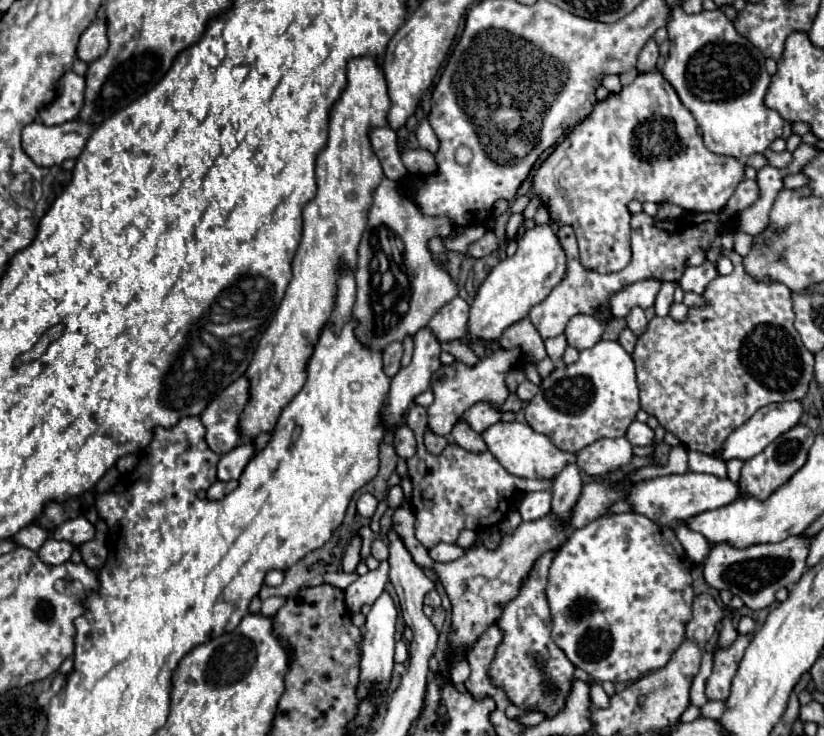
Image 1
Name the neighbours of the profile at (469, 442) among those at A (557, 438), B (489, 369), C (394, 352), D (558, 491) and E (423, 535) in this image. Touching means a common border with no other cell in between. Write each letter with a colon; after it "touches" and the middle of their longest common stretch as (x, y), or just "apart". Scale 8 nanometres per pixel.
A: apart
B: touches (452, 428)
C: apart
D: apart
E: touches (467, 450)

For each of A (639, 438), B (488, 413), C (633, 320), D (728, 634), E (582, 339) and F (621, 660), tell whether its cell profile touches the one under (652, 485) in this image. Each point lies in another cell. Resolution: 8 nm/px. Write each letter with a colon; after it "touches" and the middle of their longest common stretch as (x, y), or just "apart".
A: apart
B: apart
C: apart
D: apart
E: apart
F: touches (649, 518)

